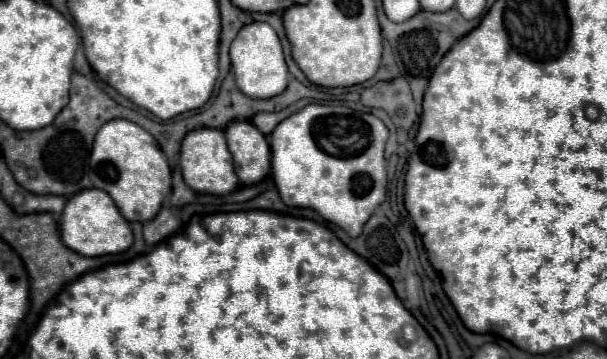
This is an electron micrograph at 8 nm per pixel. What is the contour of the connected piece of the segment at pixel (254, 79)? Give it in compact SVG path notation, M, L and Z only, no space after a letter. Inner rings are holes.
M253 22L253 24L243 26L239 34L235 36L235 40L231 42L229 58L231 58L237 88L249 98L277 96L285 90L289 82L289 72L287 72L287 64L283 58L281 42L275 30L267 22Z

